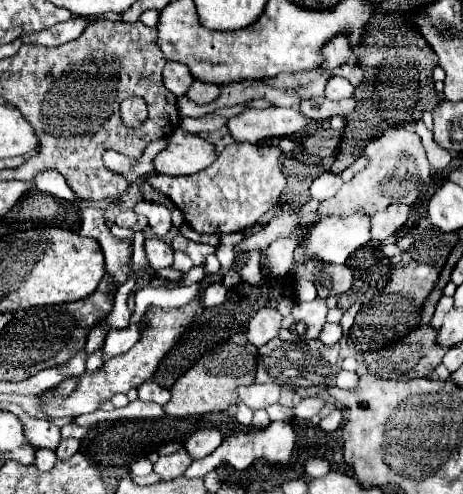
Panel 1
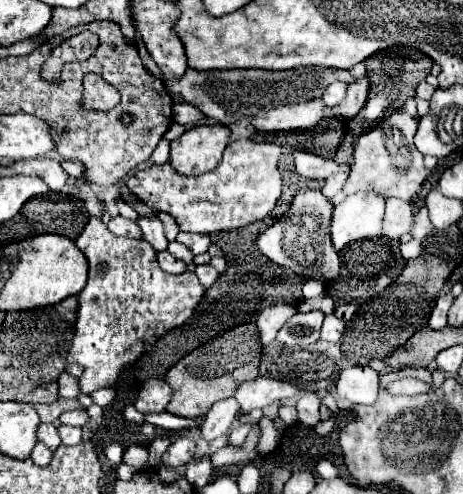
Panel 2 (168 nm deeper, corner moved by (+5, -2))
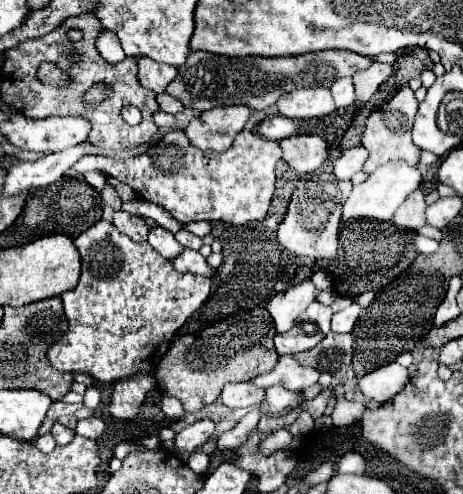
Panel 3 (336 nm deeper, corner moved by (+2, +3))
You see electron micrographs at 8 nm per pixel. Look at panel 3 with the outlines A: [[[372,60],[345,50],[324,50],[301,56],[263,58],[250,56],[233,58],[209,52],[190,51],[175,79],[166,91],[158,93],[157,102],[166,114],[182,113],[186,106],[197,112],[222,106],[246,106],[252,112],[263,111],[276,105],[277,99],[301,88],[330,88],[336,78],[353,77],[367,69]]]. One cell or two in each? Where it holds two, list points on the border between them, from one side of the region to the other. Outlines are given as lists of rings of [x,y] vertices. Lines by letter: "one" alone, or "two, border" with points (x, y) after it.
A: two, border (165, 91), (174, 95), (185, 106)

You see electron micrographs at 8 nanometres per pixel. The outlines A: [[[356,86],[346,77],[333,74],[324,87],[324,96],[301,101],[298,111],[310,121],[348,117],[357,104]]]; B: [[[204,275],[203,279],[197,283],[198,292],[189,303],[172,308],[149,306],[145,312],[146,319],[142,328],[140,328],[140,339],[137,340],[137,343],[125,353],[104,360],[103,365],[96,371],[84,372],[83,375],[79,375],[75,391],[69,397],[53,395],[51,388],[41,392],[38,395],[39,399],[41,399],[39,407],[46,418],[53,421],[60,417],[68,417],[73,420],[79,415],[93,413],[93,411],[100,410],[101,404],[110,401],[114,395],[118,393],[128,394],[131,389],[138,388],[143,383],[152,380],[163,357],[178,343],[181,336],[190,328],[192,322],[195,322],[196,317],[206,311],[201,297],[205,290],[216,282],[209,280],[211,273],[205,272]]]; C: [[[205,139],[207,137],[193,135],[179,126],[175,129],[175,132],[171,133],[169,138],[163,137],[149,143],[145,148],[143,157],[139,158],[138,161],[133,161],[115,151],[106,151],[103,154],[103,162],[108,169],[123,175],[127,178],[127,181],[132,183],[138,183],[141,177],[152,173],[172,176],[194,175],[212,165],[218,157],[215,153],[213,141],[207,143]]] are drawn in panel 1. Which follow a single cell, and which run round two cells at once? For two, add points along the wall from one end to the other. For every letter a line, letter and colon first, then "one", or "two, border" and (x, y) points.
A: two, border (323, 96), (331, 100), (355, 97)
B: one
C: two, border (168, 138), (167, 144), (152, 161), (154, 172)

